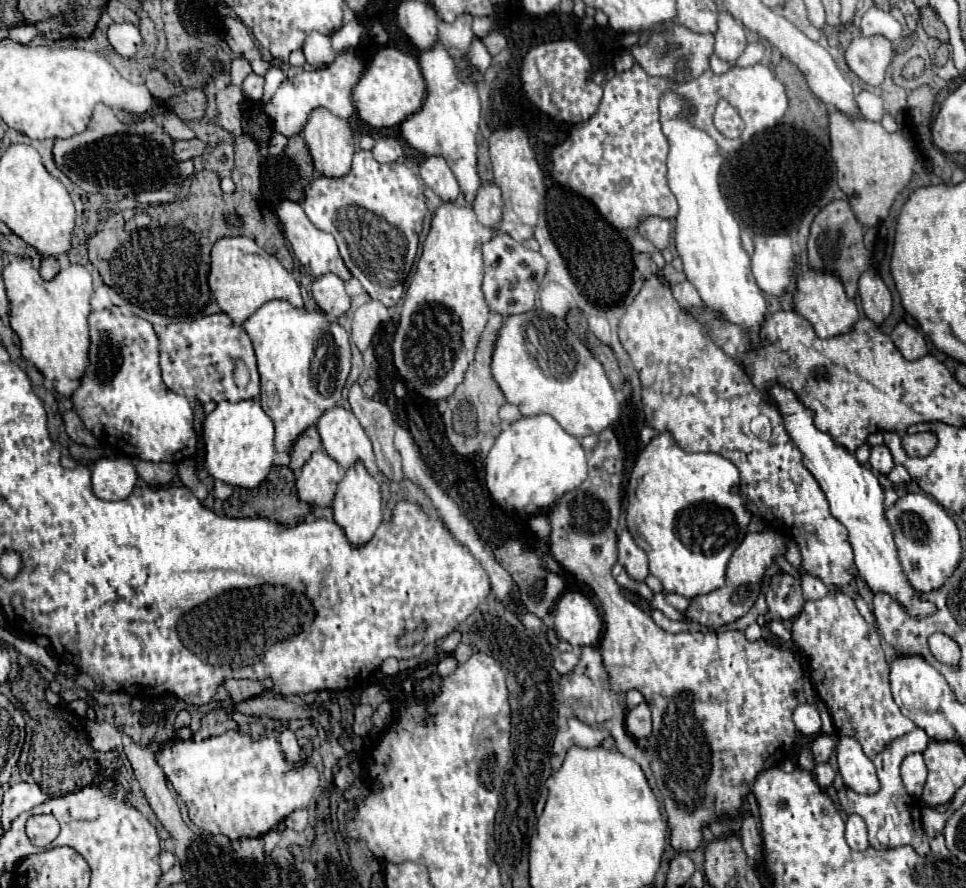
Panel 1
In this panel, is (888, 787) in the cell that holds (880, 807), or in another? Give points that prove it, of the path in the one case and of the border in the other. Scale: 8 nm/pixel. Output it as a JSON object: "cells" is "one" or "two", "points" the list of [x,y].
{"cells":"one","points":[[885,797]]}

